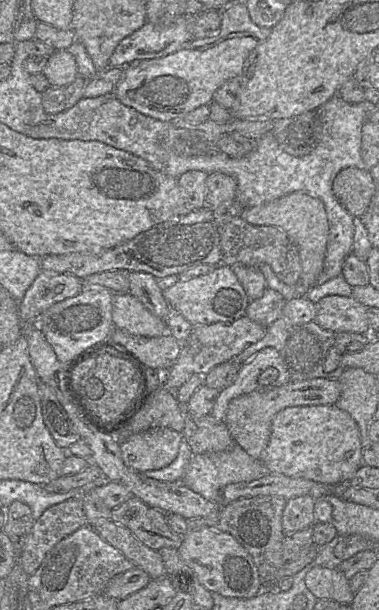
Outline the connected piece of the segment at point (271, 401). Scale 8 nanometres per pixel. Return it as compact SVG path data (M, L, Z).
M314 378L288 382L268 392L252 392L232 399L226 412L225 424L234 443L254 459L263 461L263 453L270 440L272 420L279 411L292 406L333 405L340 395L341 385L338 380Z

